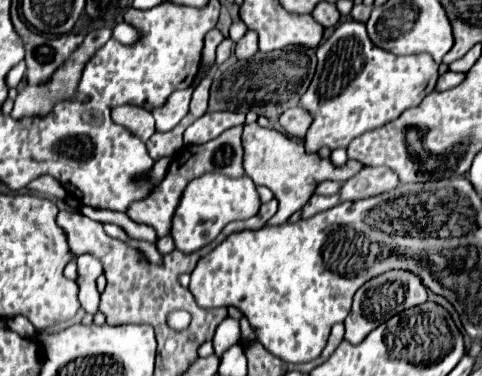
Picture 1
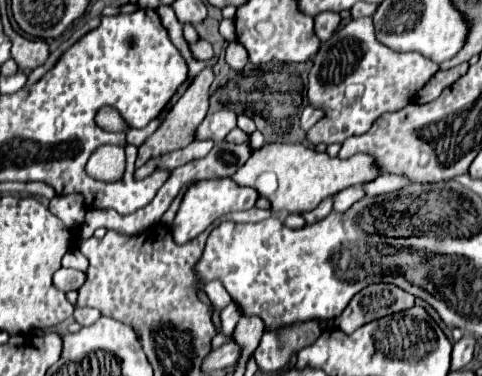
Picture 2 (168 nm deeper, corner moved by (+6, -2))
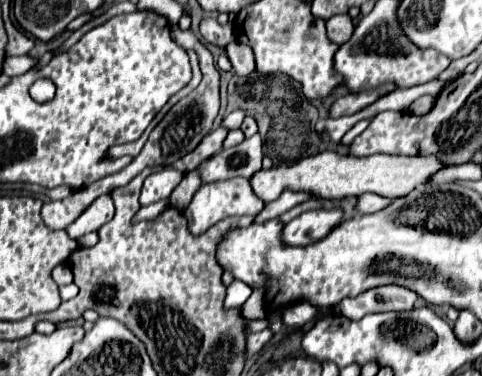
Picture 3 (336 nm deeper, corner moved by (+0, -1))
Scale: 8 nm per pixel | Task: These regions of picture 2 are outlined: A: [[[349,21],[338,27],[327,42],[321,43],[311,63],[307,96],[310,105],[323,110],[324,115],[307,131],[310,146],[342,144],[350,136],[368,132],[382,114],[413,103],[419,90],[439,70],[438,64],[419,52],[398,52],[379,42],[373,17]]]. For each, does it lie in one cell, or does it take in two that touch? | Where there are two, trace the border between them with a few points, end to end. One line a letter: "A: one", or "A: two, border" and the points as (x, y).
A: one

